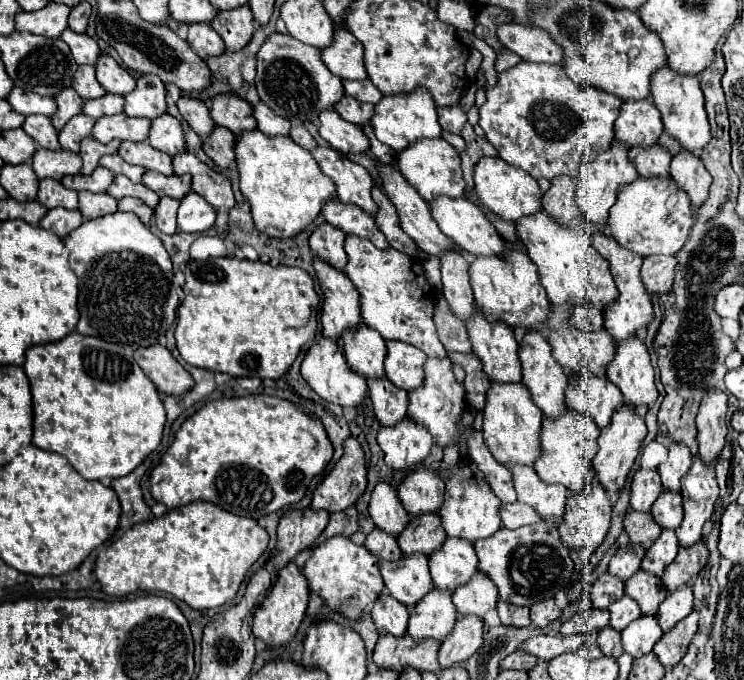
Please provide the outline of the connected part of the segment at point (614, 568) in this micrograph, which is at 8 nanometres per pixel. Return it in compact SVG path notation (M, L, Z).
M630 543L626 547L620 547L614 557L610 559L610 567L608 571L616 577L620 577L622 581L630 579L630 575L634 575L638 569L640 569L640 563L642 563L642 557L644 557L644 547L642 545L636 545L636 543Z

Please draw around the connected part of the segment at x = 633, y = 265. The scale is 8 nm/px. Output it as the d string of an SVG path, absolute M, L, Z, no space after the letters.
M594 233L592 237L592 245L594 249L608 261L610 265L610 273L616 281L616 287L618 287L618 299L610 305L604 307L604 329L616 339L616 341L622 341L642 329L648 327L648 323L652 321L654 317L654 309L652 309L652 303L650 303L650 295L646 293L640 277L638 277L638 269L642 265L642 257L622 245L618 245L618 241L614 241L614 237L610 237L610 233Z

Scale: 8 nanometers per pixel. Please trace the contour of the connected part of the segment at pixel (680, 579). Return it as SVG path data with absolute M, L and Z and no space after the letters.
M700 539L696 545L680 547L678 557L666 567L662 575L662 581L668 587L668 591L672 593L672 589L676 589L678 585L694 581L698 571L706 565L706 559L708 559L708 547L704 539Z

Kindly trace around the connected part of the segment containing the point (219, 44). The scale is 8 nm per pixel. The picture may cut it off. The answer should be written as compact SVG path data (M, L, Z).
M190 23L188 25L188 43L200 57L224 53L222 37L208 23Z

